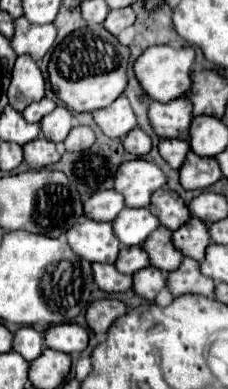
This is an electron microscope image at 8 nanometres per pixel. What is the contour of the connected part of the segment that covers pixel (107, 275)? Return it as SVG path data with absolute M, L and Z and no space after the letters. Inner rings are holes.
M92 264L94 280L104 292L126 292L132 288L132 276L116 270L114 264Z

